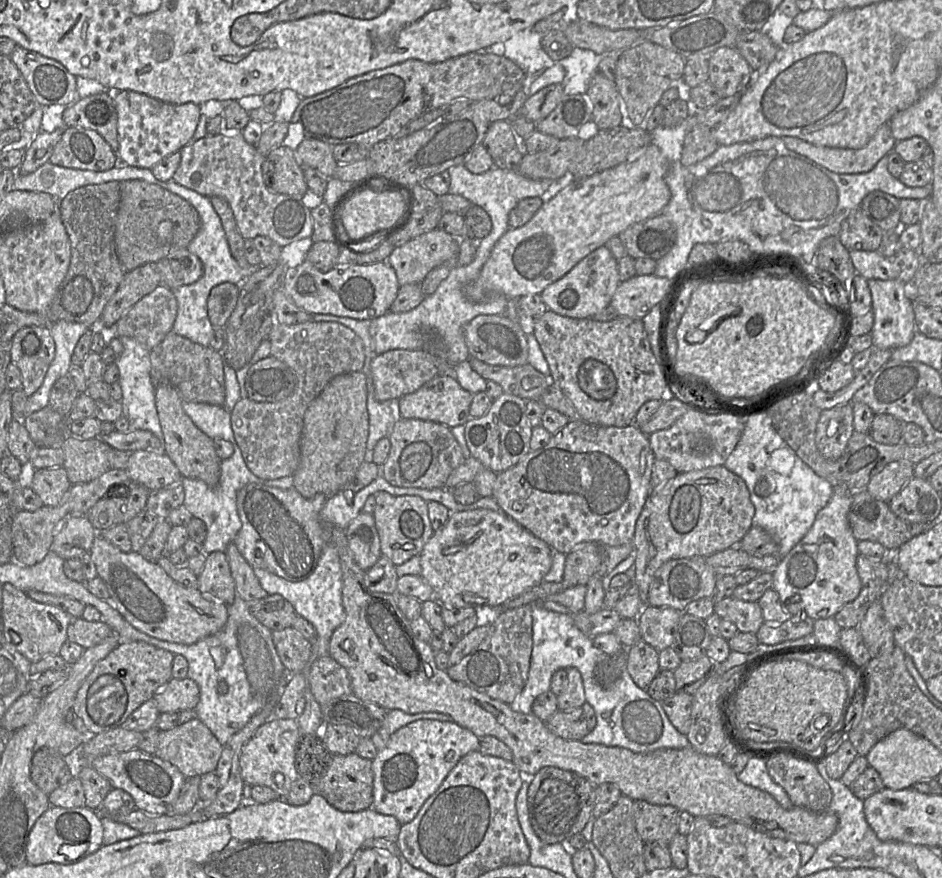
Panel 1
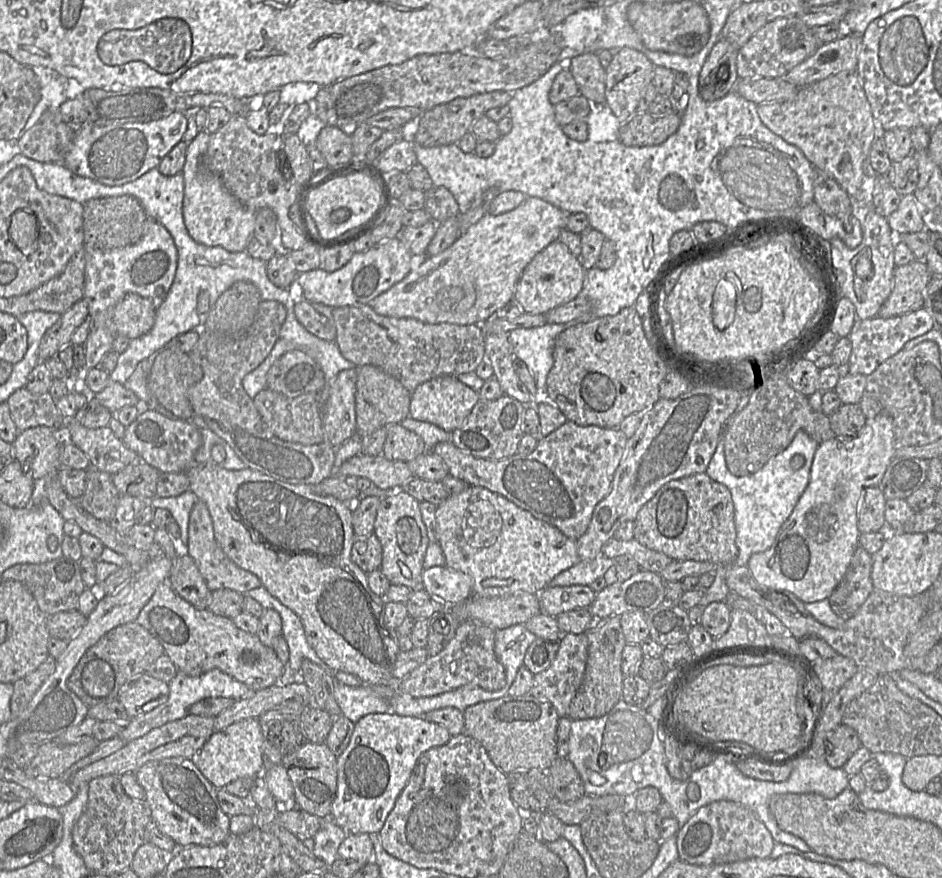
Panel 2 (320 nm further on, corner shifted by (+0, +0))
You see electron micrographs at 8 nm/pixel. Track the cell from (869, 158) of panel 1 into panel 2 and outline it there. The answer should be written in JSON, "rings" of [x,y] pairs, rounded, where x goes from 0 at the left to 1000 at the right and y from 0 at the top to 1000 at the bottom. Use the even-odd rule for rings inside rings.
{"rings":[[[893,82],[859,98],[848,100],[841,115],[804,120],[813,145],[845,166],[873,196],[876,196],[901,222],[909,222],[920,211],[916,195],[933,145],[909,82]]]}

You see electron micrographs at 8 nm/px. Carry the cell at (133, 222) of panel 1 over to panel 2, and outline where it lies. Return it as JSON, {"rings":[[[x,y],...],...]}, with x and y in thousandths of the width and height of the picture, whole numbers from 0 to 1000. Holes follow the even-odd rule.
{"rings":[[[136,222],[100,226],[88,232],[89,282],[116,286],[145,277],[156,262],[157,245],[150,231]]]}

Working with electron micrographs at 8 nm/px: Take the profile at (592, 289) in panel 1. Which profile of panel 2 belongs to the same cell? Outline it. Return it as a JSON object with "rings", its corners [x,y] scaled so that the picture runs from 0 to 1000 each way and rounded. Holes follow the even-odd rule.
{"rings":[[[590,273],[570,288],[557,304],[547,327],[546,342],[555,356],[579,358],[610,341],[619,329],[621,312],[622,306],[616,295],[599,277]]]}

